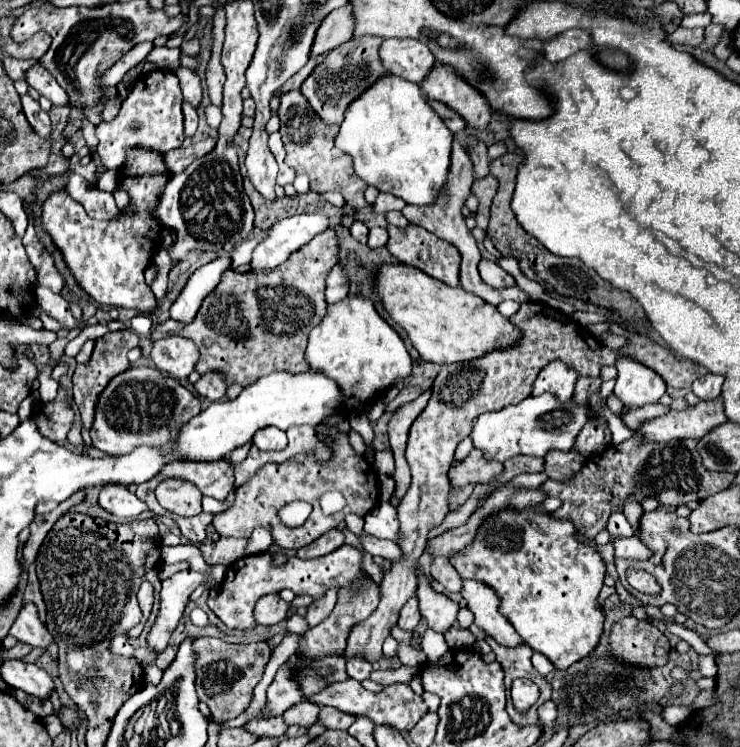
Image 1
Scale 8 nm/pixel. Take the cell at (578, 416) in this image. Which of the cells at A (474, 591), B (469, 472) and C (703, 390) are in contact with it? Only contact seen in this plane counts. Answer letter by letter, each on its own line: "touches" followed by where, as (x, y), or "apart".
A: apart
B: touches (486, 456)
C: apart

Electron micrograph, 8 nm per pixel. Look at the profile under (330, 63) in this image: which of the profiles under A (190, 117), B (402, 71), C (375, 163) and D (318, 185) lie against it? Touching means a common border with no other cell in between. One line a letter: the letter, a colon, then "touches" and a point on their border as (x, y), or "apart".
A: apart
B: touches (381, 59)
C: touches (359, 96)
D: touches (315, 111)

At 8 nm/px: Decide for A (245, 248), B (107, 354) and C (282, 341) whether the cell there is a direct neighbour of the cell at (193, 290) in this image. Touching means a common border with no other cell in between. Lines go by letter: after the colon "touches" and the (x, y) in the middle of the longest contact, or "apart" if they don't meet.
A: touches (231, 262)
B: apart
C: touches (201, 303)

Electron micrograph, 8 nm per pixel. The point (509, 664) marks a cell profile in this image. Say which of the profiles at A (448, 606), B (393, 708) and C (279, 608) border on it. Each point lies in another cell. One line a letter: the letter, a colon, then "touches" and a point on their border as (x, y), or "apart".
A: apart
B: apart
C: apart

